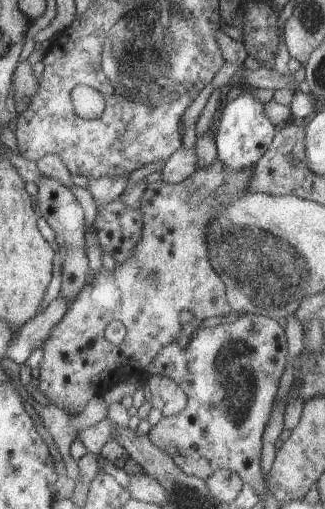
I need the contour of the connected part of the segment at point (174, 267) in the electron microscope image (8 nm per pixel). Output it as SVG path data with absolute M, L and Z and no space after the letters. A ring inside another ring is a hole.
M217 159L211 168L198 169L176 184L161 179L156 182L149 180L139 209L142 214L142 239L130 253L130 259L116 264L112 271L103 267L95 271L92 281L87 282L86 287L79 292L44 343L45 356L38 365L38 388L51 404L81 414L89 401L116 384L127 381L133 375L146 377L147 365L162 347L173 343L186 346L191 336L202 327L204 319L229 315L233 306L227 297L227 284L210 262L208 229L211 220L224 206L247 193L252 173L250 169L232 172ZM113 319L123 322L126 327L126 337L120 345L111 345L105 339L105 327Z

